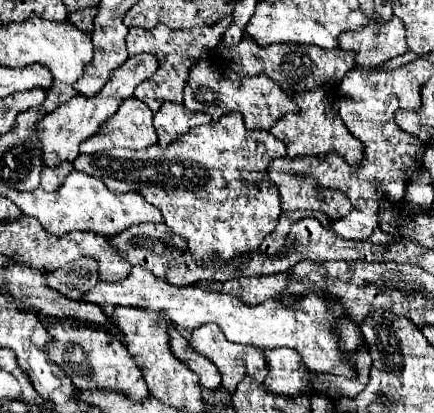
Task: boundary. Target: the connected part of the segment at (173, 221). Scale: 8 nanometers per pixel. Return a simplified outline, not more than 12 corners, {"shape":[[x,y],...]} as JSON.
{"shape":[[240,113],[166,149],[80,155],[136,191],[194,259],[260,247],[282,213],[286,157]]}

